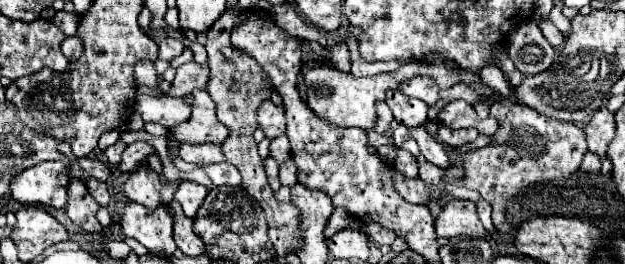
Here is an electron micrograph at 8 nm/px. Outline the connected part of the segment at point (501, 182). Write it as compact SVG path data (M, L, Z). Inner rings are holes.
M497 100L491 104L491 116L499 120L499 130L491 136L491 144L483 148L471 148L463 156L463 186L469 190L477 190L483 200L487 200L493 208L493 220L499 222L505 220L505 210L507 202L515 200L523 192L527 192L531 186L539 182L551 182L551 180L561 180L561 178L571 178L581 166L583 154L587 152L587 142L585 142L585 132L571 124L571 122L559 122L553 118L547 118L543 114L537 114L533 108L525 104L513 104L511 100Z

